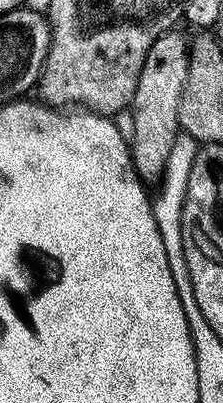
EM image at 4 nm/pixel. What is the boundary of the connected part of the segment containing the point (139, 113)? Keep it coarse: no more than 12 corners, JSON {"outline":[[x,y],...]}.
{"outline":[[188,39],[149,48],[130,113],[131,162],[158,183],[181,133]]}

